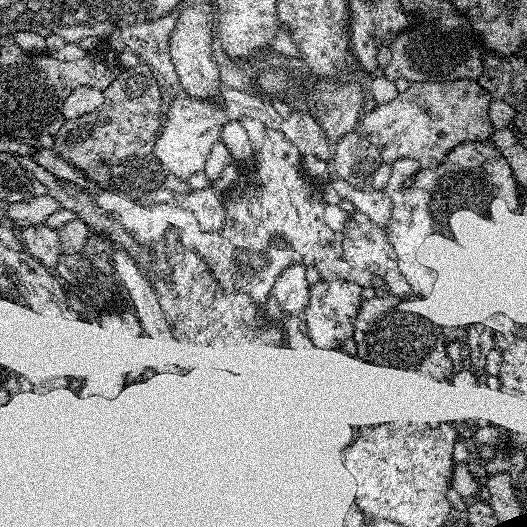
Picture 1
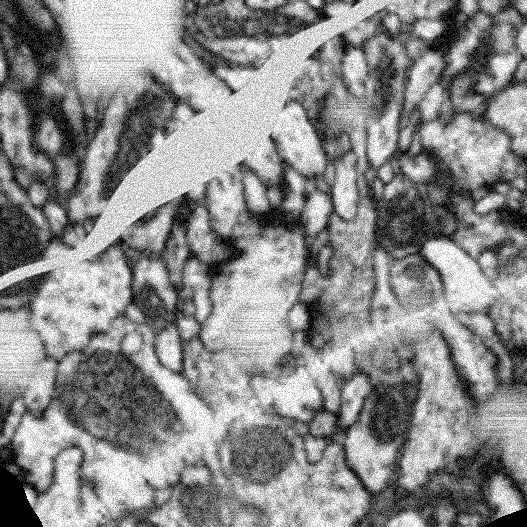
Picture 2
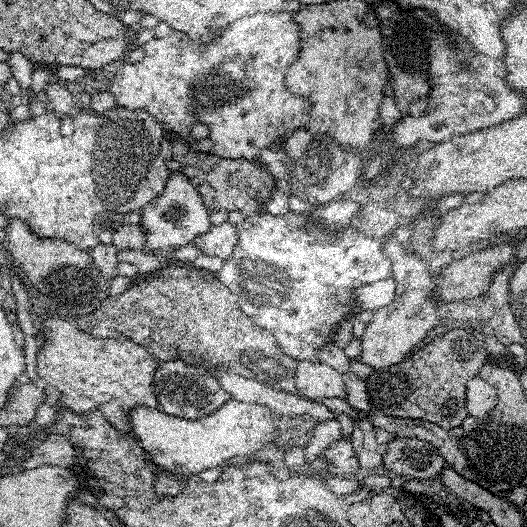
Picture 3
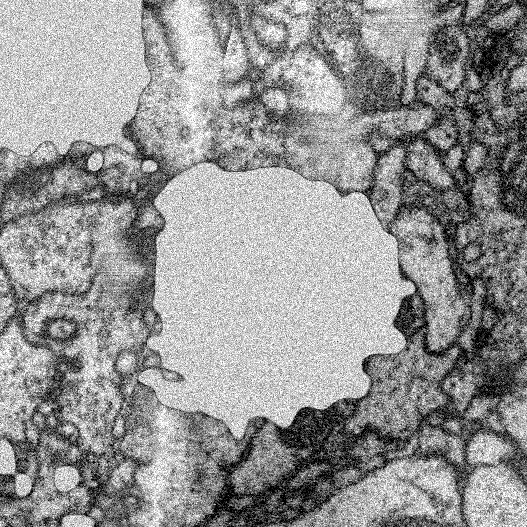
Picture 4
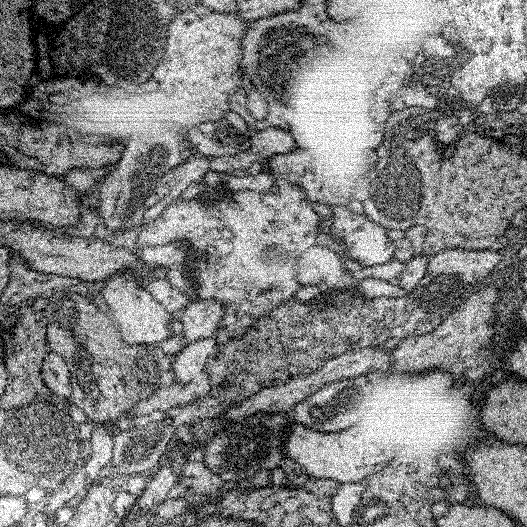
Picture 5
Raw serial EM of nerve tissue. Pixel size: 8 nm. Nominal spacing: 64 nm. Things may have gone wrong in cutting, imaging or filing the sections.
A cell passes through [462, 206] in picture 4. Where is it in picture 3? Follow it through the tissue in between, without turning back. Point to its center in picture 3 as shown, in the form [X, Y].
[296, 457]

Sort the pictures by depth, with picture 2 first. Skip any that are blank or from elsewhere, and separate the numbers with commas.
2, 5, 1, 3, 4

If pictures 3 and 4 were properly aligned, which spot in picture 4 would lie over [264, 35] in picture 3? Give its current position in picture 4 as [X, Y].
[42, 321]

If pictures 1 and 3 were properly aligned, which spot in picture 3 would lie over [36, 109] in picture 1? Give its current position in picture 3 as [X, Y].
[491, 435]

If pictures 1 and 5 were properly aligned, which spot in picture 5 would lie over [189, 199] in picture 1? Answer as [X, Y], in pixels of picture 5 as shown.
[184, 338]

